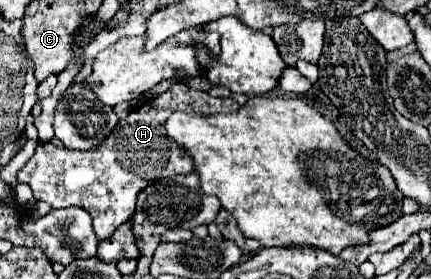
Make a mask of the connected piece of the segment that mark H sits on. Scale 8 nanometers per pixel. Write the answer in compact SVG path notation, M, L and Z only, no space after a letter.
M185 83L171 85L165 93L141 103L131 109L127 119L119 121L115 133L111 133L99 147L87 151L71 151L41 143L29 163L17 173L17 179L29 183L37 201L45 201L51 207L75 205L85 209L93 217L93 229L99 239L111 237L111 233L135 211L135 199L141 189L151 181L193 171L191 157L165 133L165 121L173 111L211 115L211 113L233 113L239 105L227 97L211 97L205 91L187 87Z

